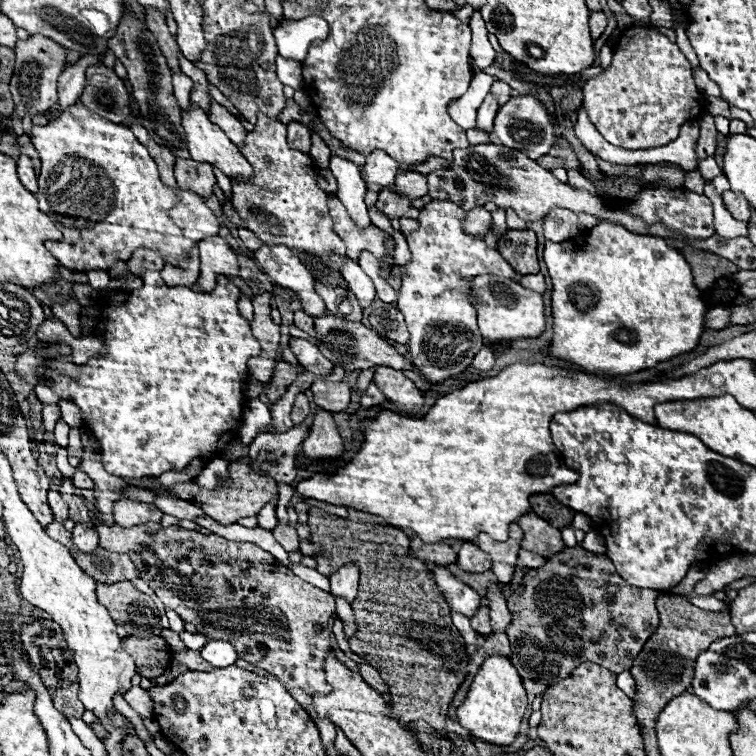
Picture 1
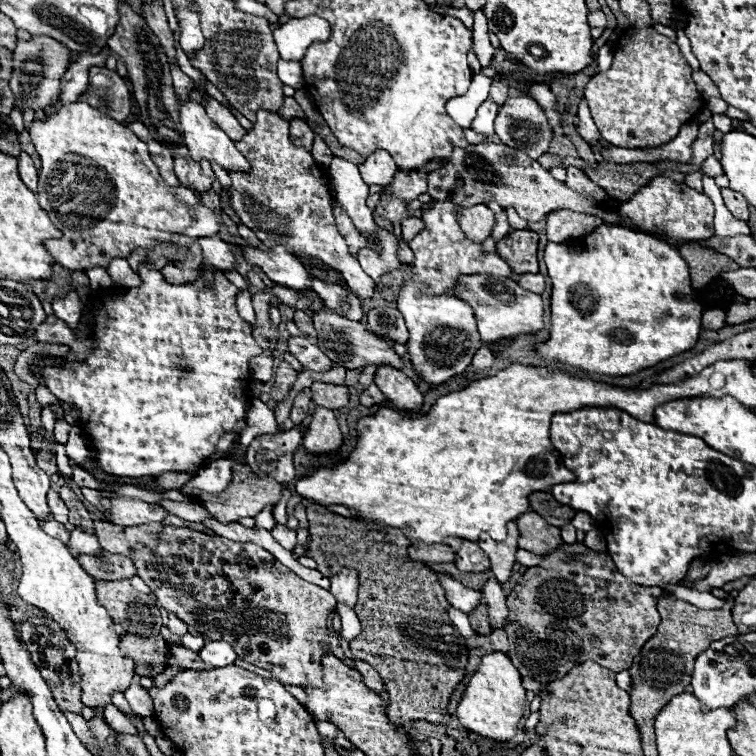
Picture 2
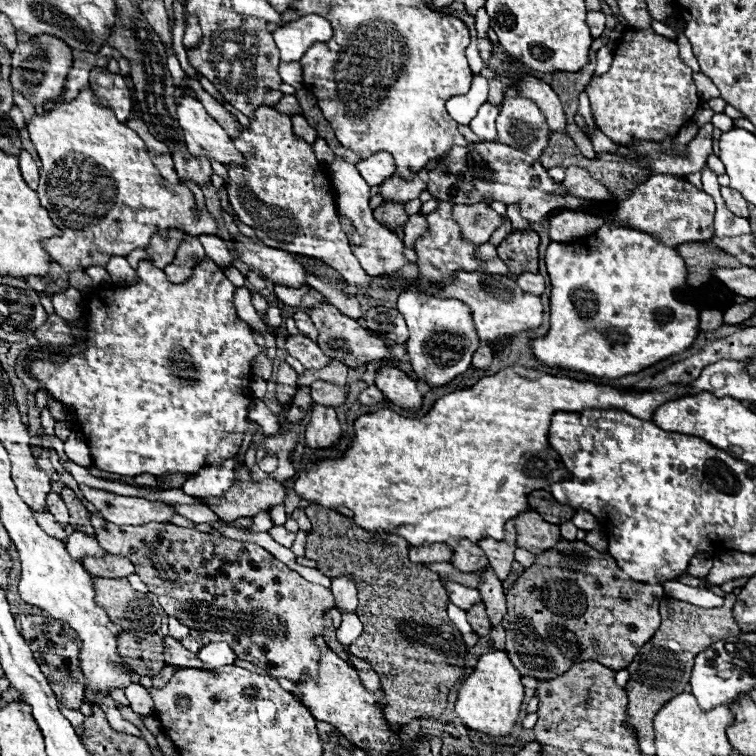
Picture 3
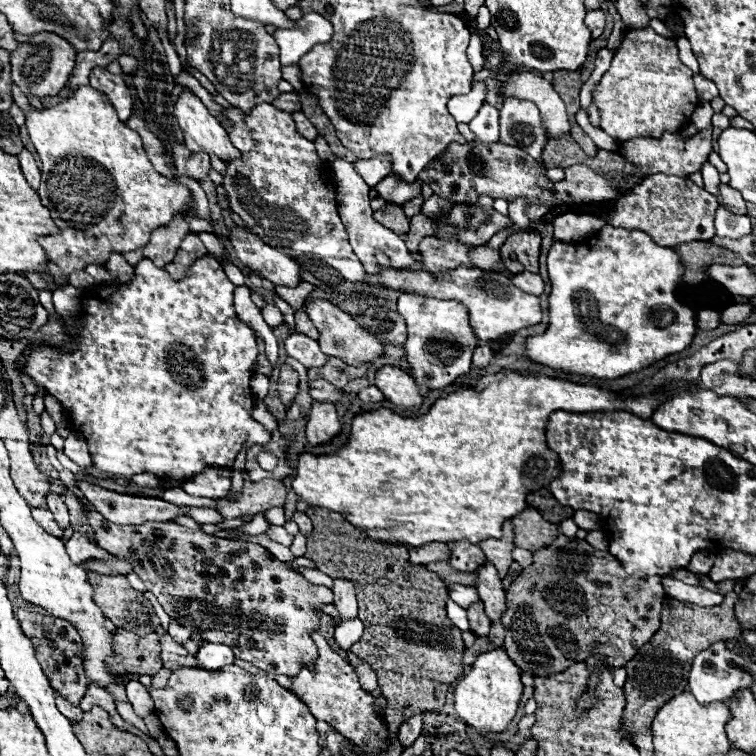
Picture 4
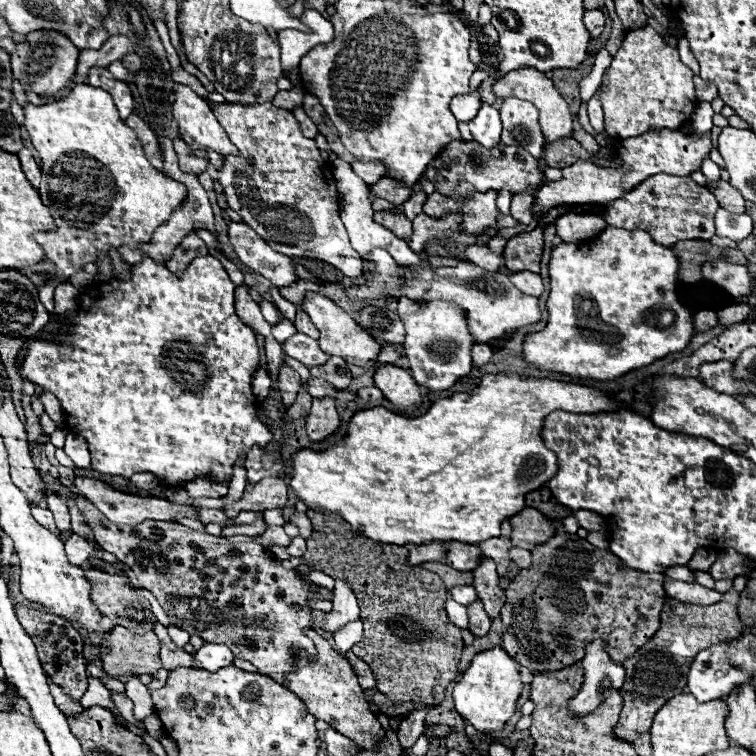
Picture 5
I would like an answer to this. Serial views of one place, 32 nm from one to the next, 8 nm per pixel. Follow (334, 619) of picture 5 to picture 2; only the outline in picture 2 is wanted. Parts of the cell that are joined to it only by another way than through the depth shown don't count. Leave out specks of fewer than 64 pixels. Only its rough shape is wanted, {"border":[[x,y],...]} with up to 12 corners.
{"border":[[342,570],[330,576],[336,600],[354,608],[358,574]]}

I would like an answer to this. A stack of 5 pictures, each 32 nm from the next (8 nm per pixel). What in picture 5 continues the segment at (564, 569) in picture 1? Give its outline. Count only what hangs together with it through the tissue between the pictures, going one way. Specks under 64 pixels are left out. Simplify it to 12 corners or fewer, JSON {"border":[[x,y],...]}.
{"border":[[558,532],[506,590],[502,648],[530,672],[660,628],[664,574]]}

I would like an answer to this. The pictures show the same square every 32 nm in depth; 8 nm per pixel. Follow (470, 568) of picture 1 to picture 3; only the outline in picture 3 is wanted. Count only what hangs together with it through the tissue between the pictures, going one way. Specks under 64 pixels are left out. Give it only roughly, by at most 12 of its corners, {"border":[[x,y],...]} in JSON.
{"border":[[462,540],[452,564],[460,572],[482,572],[488,558],[478,544]]}

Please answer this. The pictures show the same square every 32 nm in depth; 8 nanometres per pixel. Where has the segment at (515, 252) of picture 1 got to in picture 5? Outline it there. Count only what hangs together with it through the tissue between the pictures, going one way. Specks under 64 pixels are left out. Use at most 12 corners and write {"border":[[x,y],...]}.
{"border":[[522,232],[504,246],[510,272],[540,273],[542,232]]}

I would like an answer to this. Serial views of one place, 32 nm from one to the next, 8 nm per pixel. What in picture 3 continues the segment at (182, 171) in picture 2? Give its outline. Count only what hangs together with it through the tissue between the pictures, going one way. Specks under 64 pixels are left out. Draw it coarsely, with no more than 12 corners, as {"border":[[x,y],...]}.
{"border":[[174,152],[182,182],[200,188],[210,184],[210,160]]}

